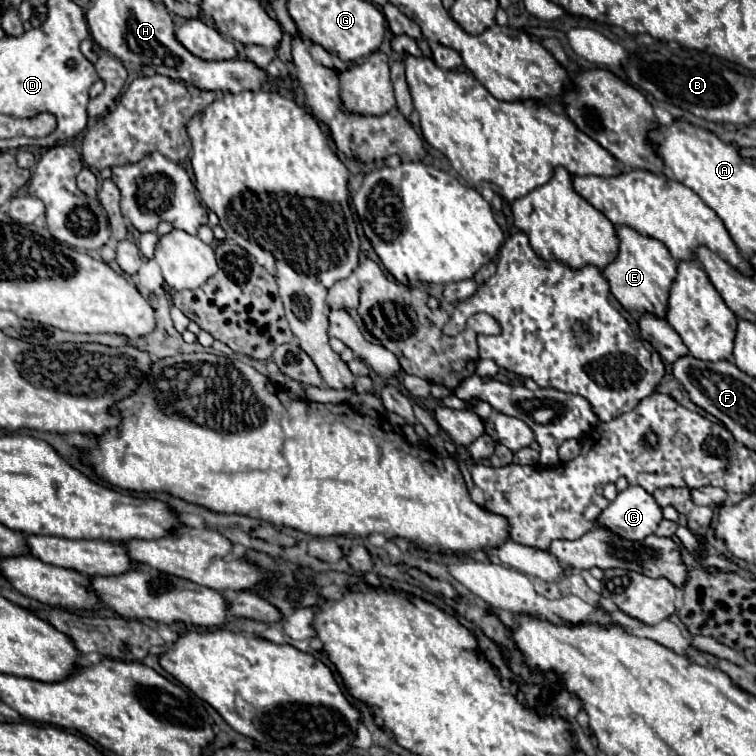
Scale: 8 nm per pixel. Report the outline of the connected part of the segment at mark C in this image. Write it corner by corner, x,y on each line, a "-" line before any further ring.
626,487
598,515
596,525
606,527
622,539
642,541
652,535
662,519
662,509
642,487

